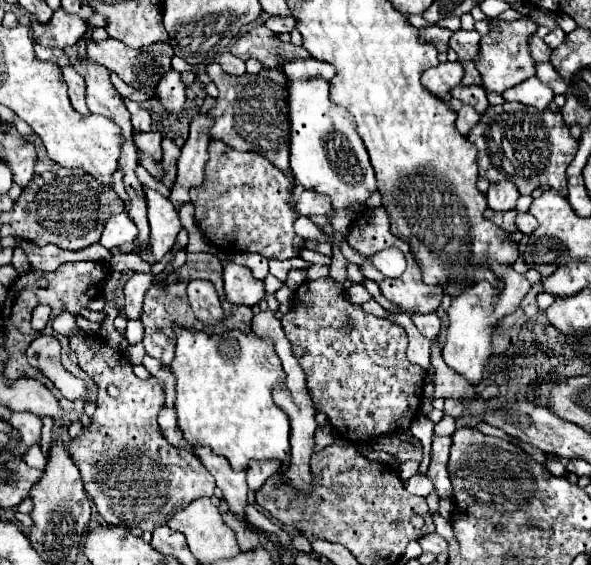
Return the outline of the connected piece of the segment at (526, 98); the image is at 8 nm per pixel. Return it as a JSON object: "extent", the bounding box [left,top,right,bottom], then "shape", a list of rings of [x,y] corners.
{"extent":[502,76,554,110],"shape":[[[536,76],[524,80],[524,84],[518,84],[516,88],[508,88],[508,92],[502,94],[508,102],[520,102],[526,106],[534,106],[538,110],[546,110],[548,104],[554,98],[554,92],[544,86]]]}

